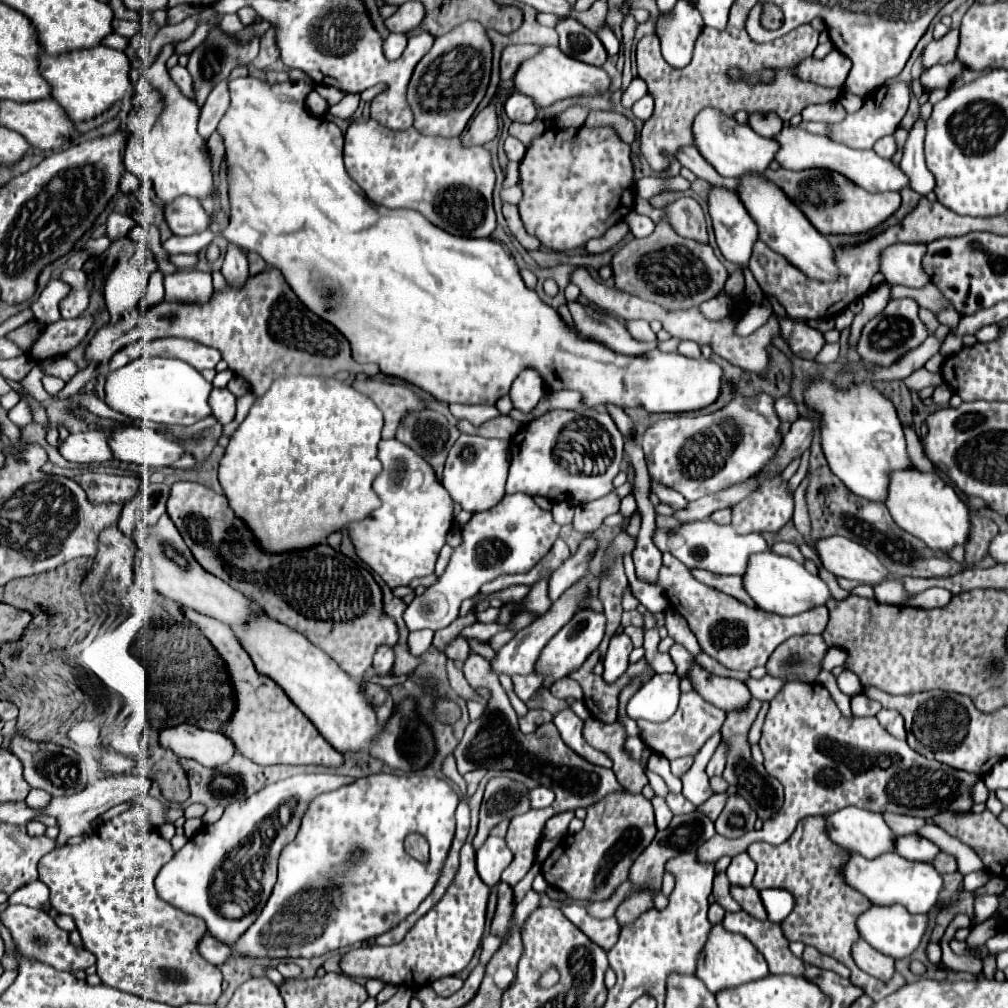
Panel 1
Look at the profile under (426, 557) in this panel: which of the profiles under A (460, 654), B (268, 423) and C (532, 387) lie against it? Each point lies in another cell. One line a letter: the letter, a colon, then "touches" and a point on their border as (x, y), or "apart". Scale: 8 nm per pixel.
A: apart
B: touches (372, 488)
C: apart

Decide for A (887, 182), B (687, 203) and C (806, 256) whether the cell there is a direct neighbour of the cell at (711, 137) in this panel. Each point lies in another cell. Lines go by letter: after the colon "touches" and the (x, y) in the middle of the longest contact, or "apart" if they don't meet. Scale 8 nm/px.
A: touches (779, 147)
B: apart
C: touches (749, 173)

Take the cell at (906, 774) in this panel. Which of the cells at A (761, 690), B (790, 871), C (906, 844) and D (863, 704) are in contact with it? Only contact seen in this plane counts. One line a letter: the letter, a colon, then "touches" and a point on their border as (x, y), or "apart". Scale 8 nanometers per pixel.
A: touches (777, 692)
B: touches (789, 836)
C: apart
D: touches (864, 716)

